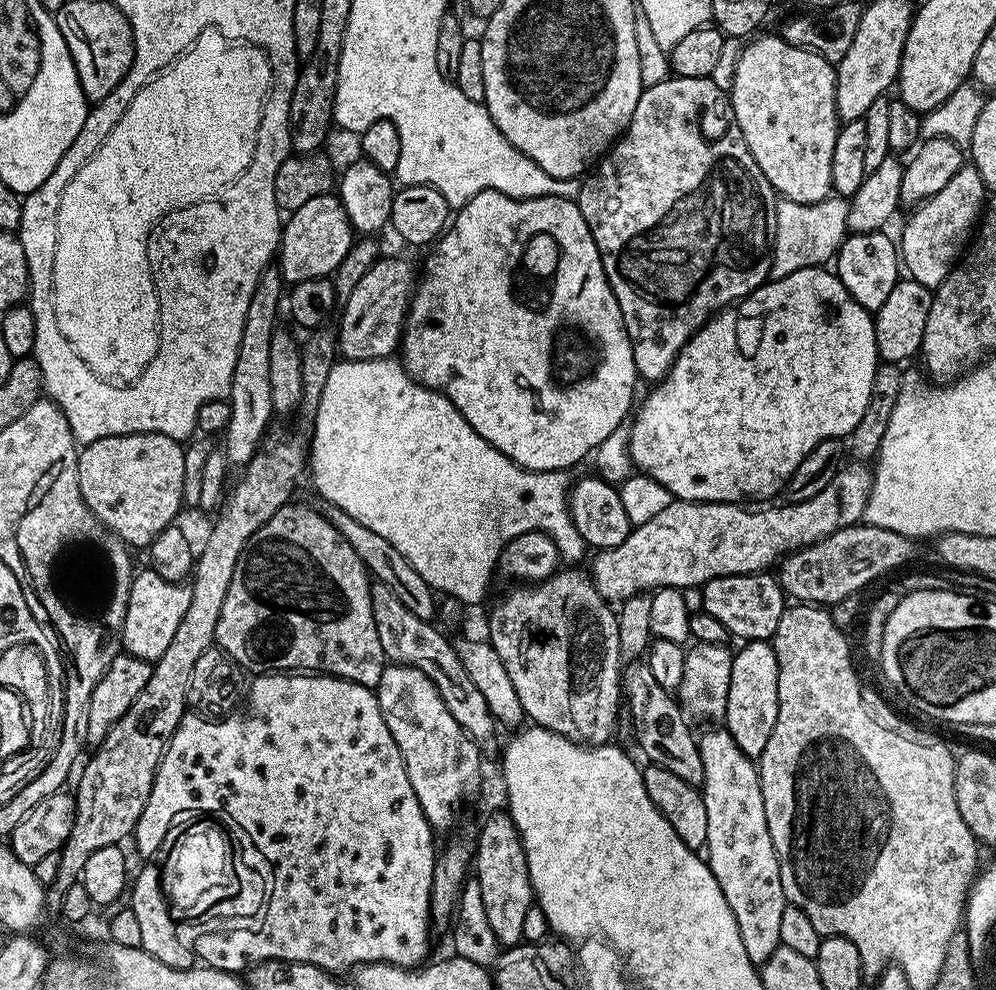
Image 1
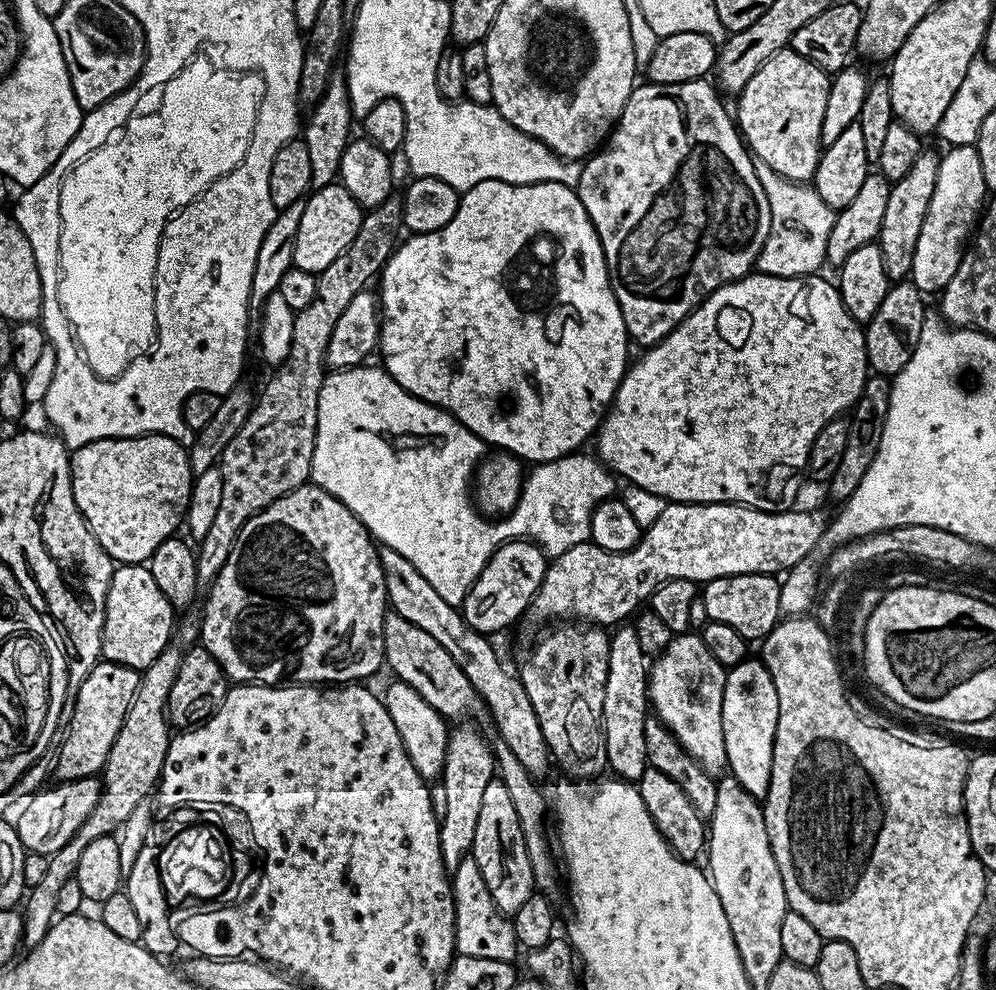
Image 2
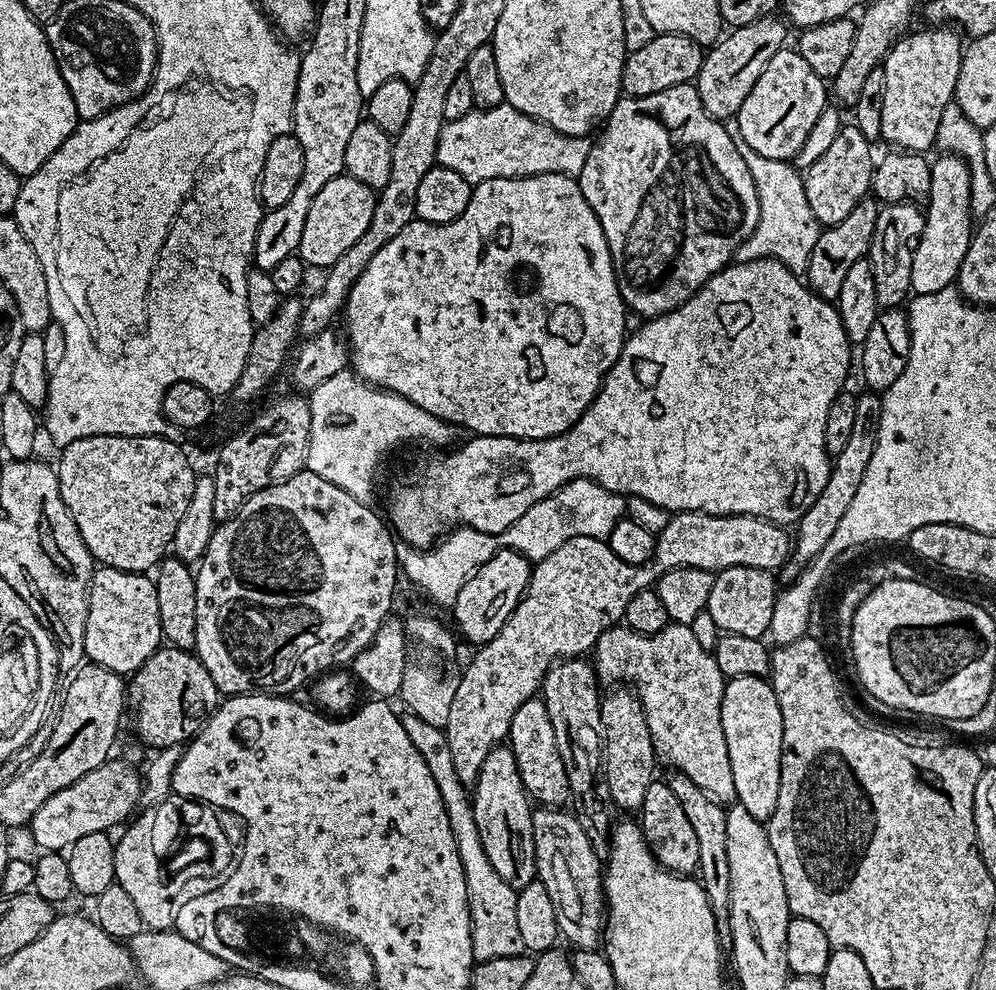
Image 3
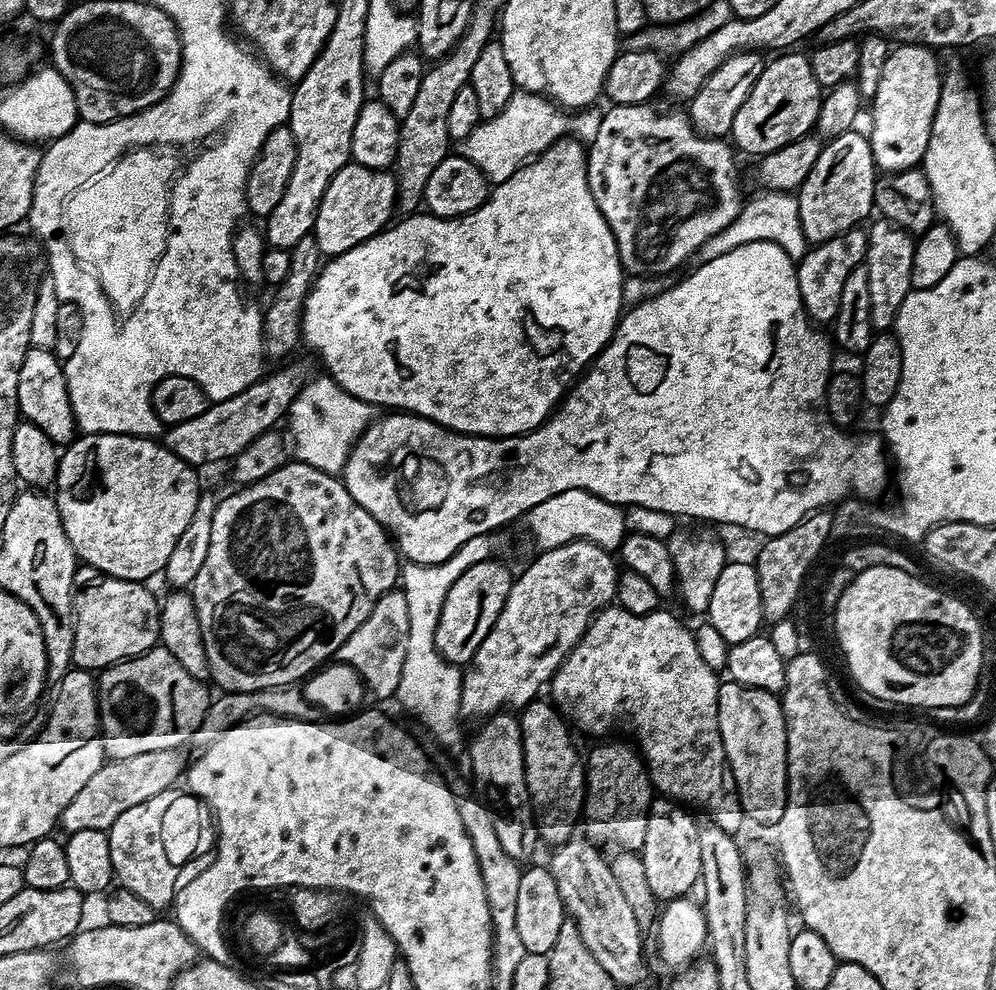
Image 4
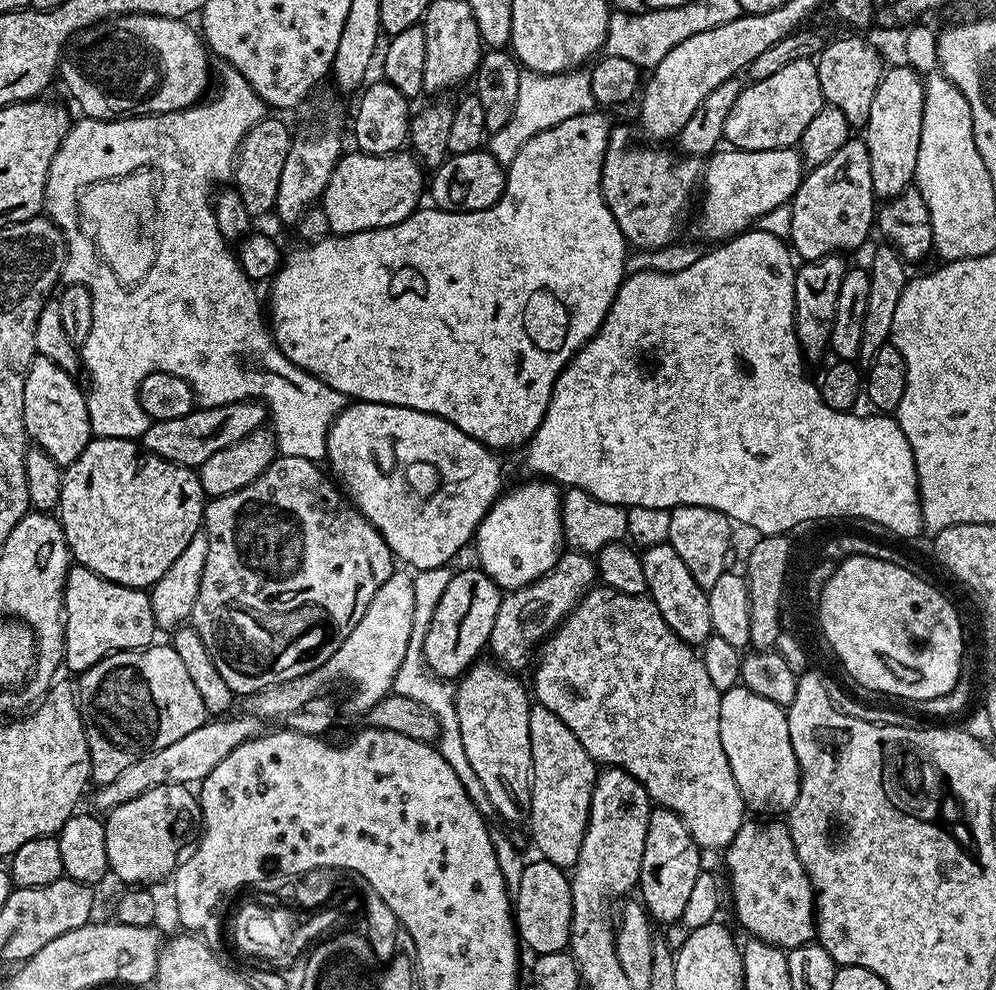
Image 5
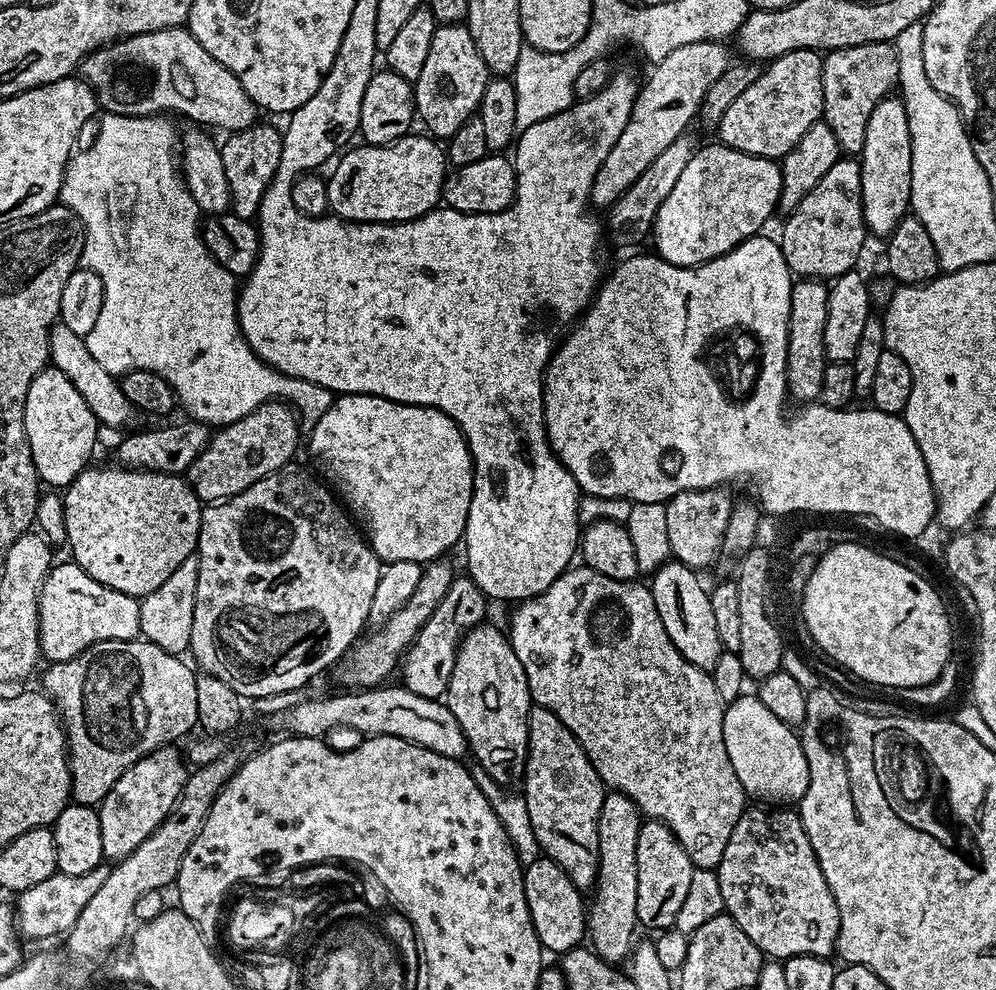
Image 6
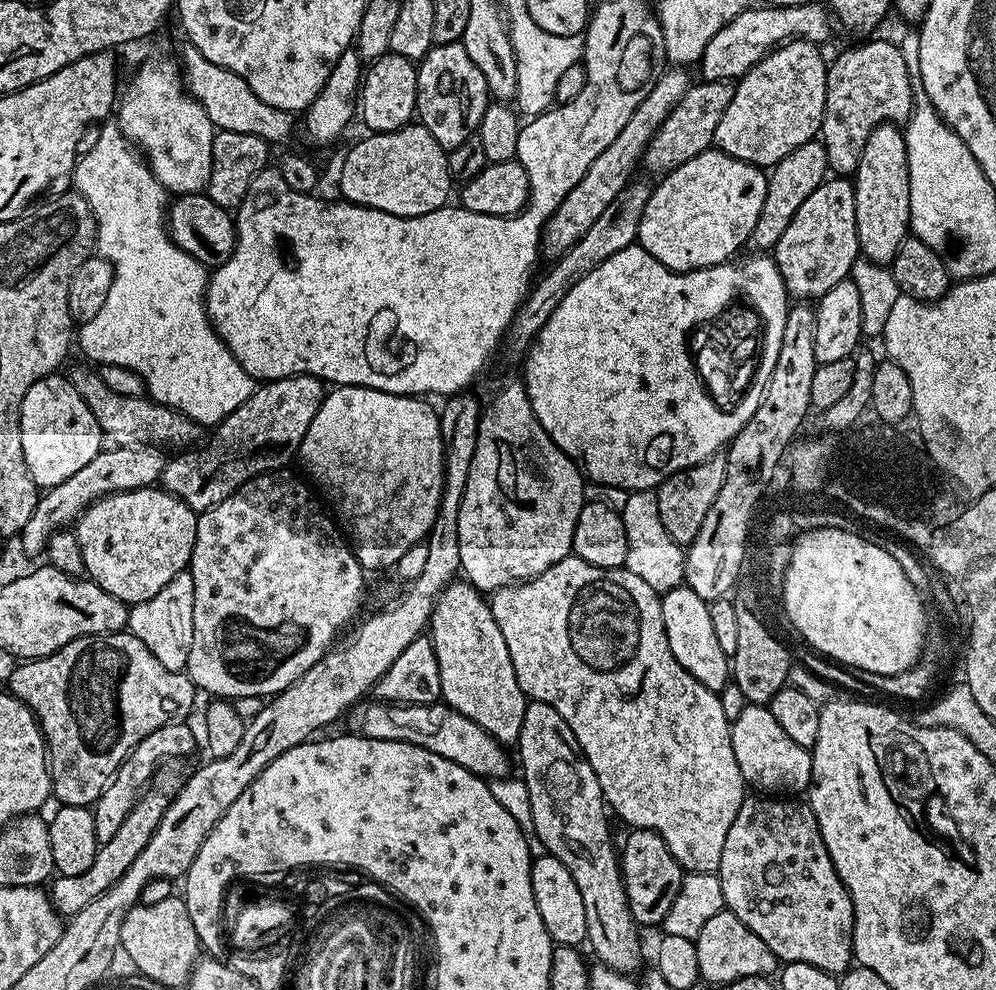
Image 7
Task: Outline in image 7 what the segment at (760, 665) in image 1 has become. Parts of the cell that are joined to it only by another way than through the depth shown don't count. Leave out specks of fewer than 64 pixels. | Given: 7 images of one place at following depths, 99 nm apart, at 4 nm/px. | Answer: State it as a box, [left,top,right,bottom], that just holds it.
[730,706,811,794]

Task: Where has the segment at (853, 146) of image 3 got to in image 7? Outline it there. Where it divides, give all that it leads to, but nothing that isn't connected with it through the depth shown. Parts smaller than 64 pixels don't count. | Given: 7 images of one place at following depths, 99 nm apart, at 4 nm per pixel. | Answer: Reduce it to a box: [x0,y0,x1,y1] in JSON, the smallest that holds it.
[774,178,861,302]

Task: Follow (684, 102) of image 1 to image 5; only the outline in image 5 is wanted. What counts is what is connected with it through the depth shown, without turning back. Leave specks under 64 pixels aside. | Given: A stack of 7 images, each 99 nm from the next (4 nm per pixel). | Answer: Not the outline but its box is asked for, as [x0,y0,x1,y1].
[600,127,702,250]

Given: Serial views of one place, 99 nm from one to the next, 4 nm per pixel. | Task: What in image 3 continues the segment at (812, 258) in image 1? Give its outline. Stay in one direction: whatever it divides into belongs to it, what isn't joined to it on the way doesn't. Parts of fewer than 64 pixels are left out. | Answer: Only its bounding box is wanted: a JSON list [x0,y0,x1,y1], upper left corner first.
[735,139,822,273]

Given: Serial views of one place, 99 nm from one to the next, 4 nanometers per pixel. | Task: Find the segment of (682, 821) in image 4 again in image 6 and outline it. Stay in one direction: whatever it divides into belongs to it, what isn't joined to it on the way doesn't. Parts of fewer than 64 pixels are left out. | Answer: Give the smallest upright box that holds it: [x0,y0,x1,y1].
[636,819,694,929]

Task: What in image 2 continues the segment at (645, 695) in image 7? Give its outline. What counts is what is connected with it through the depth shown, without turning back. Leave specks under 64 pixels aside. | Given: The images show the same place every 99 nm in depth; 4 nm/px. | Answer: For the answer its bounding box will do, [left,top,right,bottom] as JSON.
[648,634,726,776]

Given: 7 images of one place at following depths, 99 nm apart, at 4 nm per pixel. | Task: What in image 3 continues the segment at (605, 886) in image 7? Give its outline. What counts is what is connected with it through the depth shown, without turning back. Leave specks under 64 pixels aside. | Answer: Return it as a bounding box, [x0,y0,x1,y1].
[507,698,569,806]

